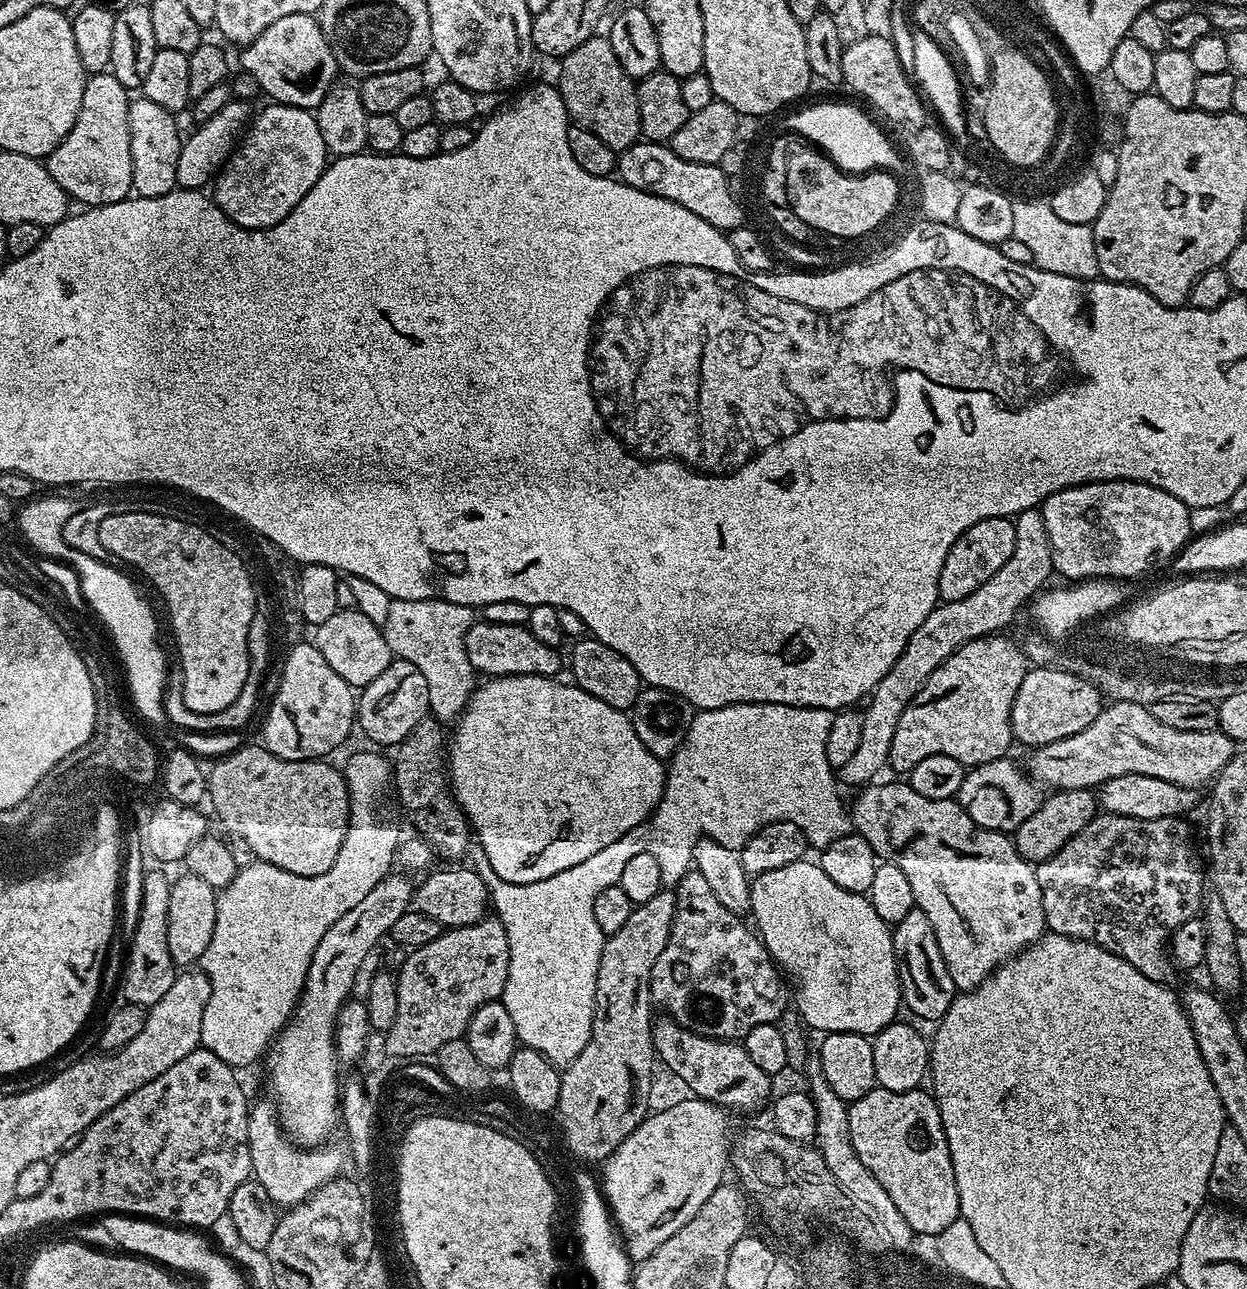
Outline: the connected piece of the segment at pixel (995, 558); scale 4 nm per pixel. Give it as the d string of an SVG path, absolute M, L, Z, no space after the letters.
M1009 517L986 518L970 526L970 530L963 532L958 542L950 546L950 554L946 554L946 562L942 562L942 574L938 578L940 600L957 600L966 598L966 594L974 594L982 582L1006 566L1010 554L1014 554L1014 523Z

